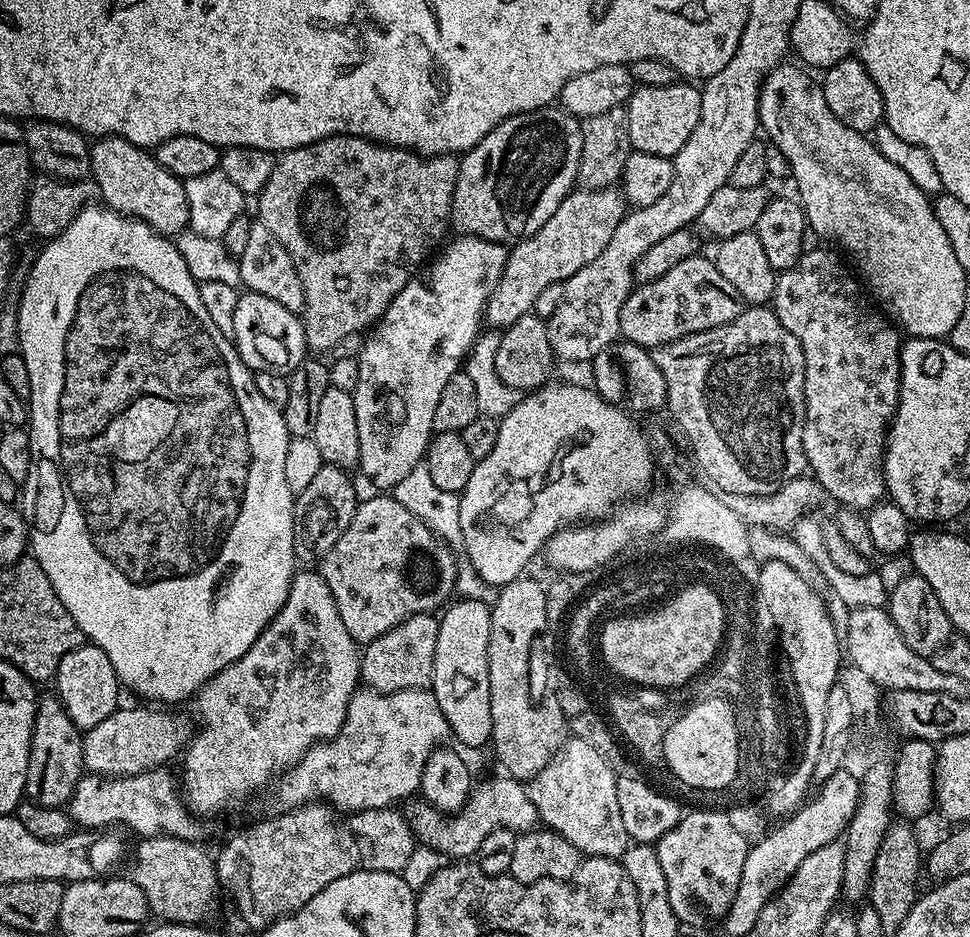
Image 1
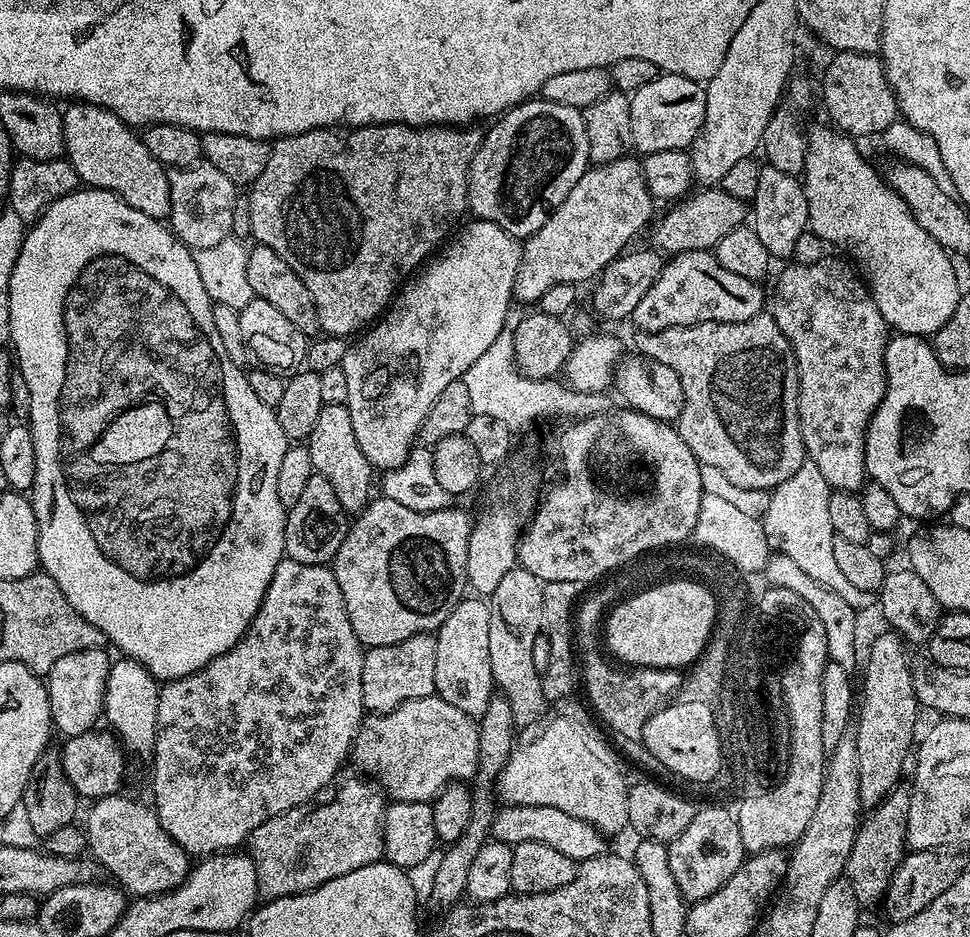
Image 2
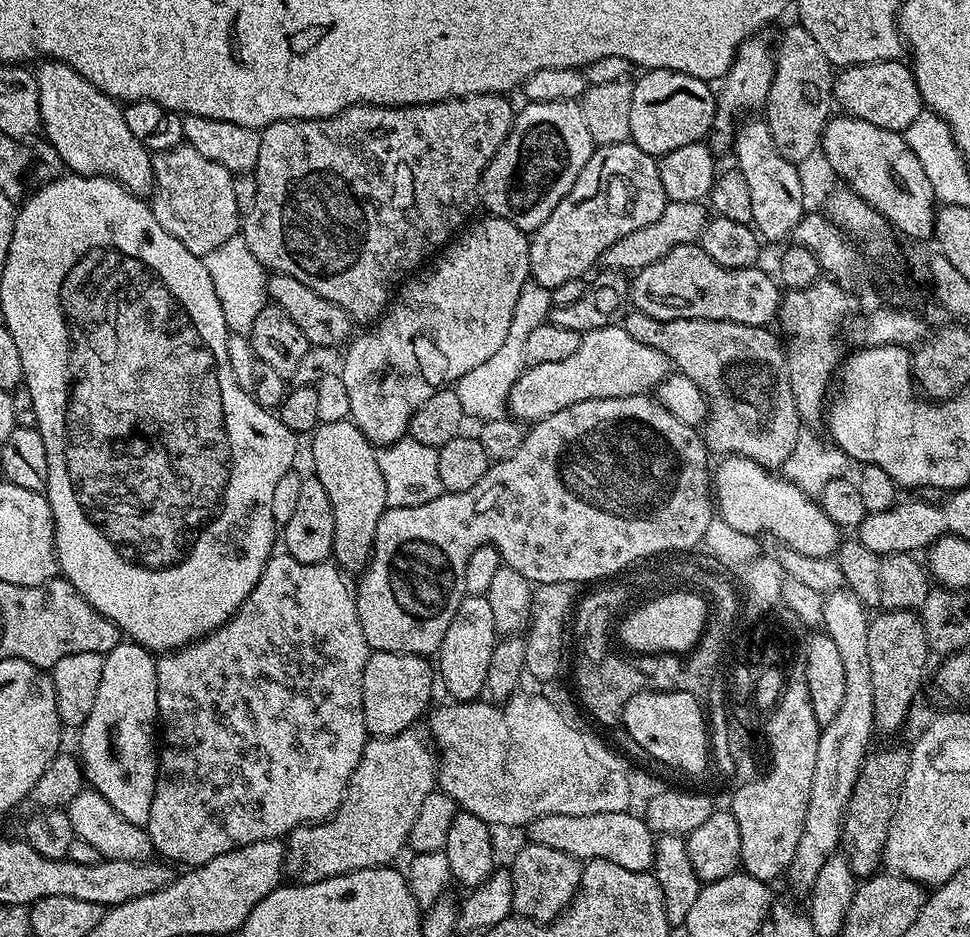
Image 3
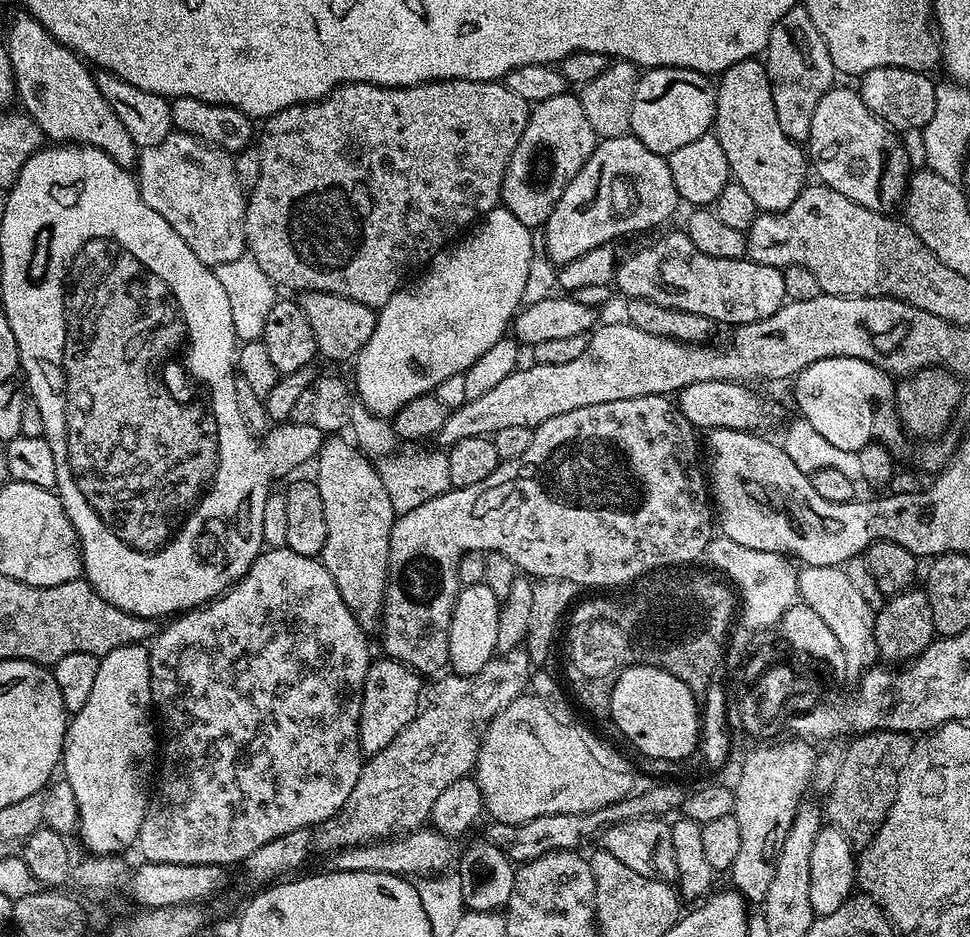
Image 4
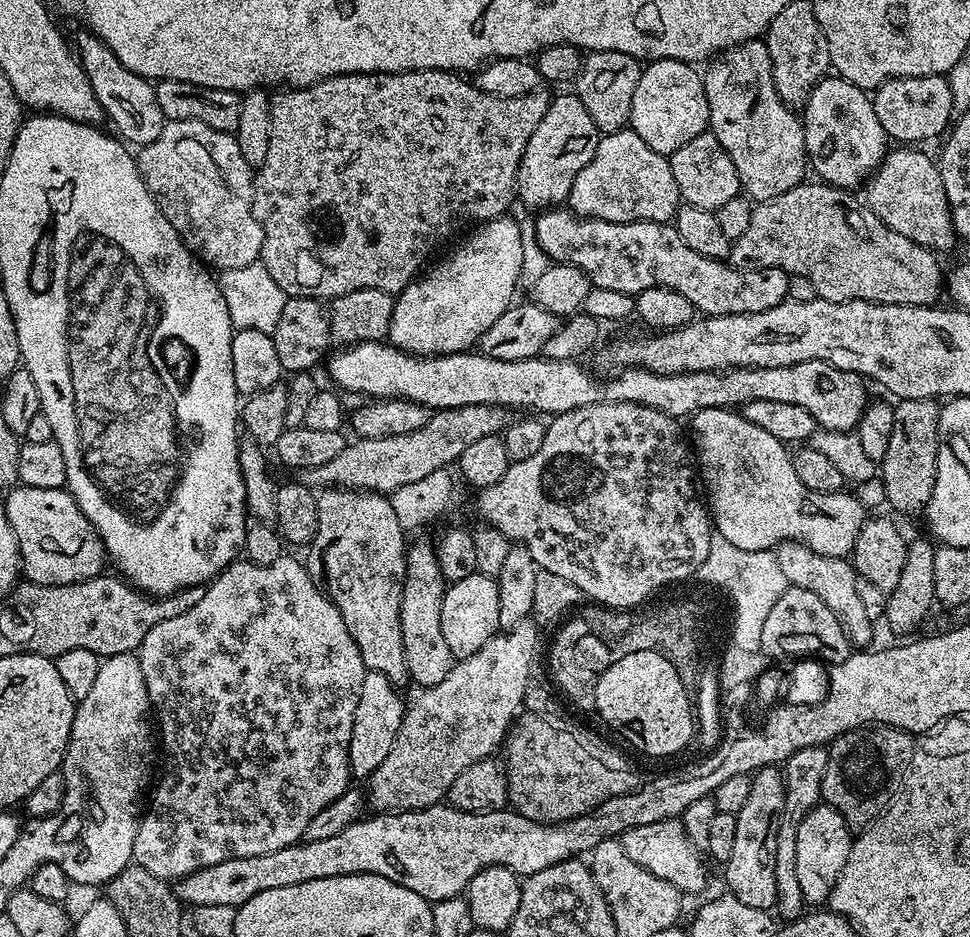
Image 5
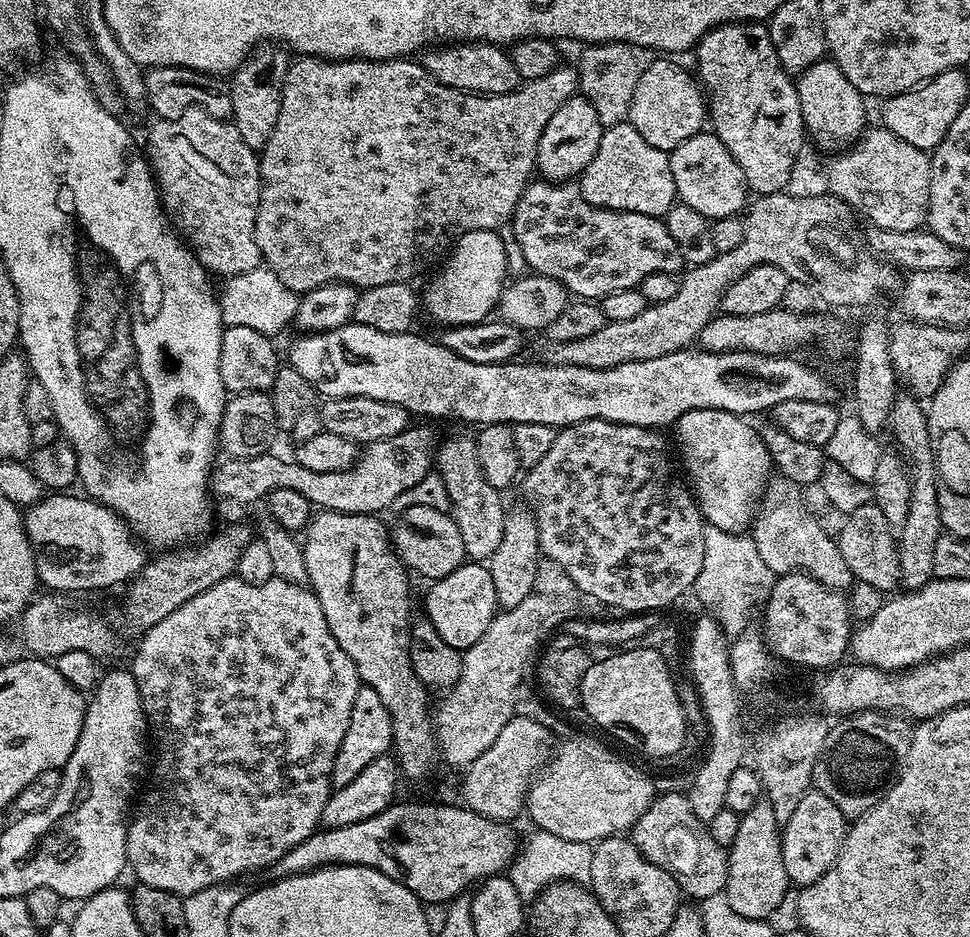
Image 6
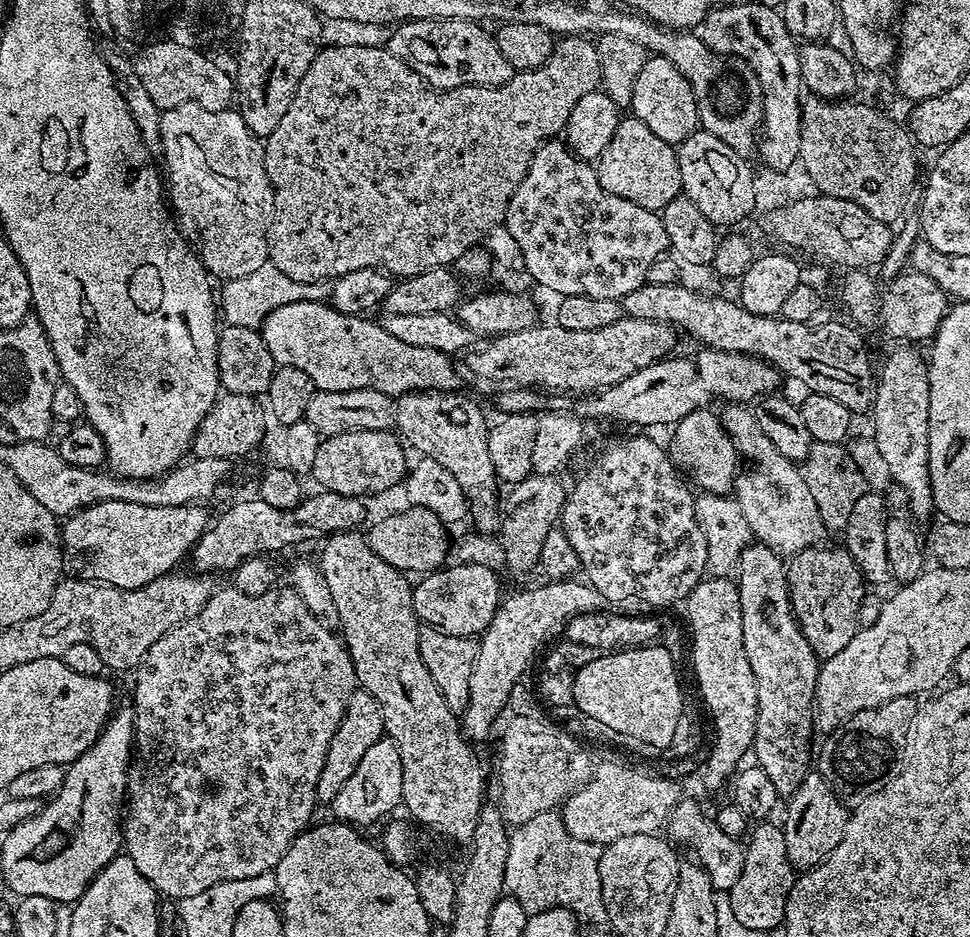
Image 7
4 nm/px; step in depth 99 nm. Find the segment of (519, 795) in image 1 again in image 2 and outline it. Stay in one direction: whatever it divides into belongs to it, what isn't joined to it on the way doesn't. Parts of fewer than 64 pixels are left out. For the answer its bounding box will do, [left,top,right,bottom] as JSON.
[491,804,606,862]

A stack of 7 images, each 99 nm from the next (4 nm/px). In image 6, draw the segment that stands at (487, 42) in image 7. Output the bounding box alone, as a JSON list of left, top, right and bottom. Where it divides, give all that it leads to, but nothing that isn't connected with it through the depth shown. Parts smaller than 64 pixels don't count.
[423,42,522,96]

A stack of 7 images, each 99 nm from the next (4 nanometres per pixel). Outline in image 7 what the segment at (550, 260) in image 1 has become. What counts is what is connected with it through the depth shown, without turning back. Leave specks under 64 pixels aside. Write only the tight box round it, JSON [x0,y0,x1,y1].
[595,114,682,213]

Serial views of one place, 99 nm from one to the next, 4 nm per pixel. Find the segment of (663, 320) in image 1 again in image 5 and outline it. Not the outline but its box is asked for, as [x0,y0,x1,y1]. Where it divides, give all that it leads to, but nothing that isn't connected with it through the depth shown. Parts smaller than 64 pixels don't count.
[535,206,788,316]

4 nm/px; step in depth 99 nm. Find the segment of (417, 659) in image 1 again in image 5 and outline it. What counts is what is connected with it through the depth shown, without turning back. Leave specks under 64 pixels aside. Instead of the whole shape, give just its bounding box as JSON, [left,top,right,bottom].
[348,671,406,777]

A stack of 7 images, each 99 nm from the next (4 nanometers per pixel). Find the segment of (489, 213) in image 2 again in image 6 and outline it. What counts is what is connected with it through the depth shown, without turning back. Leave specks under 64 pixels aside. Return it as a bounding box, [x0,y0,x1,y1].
[536,94,605,182]

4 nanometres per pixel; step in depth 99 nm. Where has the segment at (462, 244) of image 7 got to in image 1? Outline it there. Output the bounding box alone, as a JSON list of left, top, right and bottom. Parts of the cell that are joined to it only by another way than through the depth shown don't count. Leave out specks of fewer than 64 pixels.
[258,136,460,354]

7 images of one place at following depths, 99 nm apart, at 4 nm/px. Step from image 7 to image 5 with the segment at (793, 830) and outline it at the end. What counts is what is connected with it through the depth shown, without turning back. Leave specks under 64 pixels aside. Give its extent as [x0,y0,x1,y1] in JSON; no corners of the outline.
[796,804,853,906]

